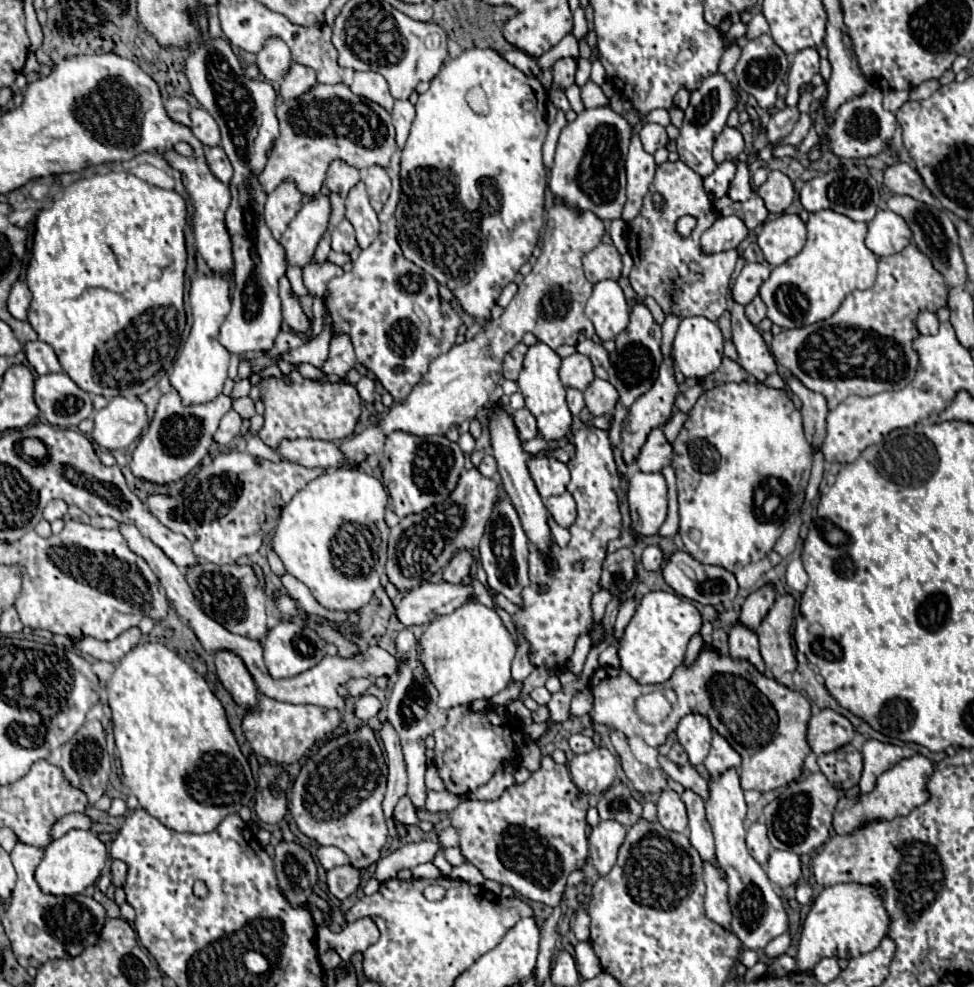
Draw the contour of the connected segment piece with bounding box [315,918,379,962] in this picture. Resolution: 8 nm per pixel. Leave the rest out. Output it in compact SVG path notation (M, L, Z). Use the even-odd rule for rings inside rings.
M359 918L357 922L347 924L339 934L329 932L329 928L317 928L315 946L319 954L335 950L341 956L341 960L347 962L355 952L367 950L373 942L377 942L377 938L379 938L377 924L371 918Z

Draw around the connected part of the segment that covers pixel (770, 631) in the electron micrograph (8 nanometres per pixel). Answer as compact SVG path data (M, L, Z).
M791 594L779 596L761 626L757 628L761 656L765 660L767 670L775 678L781 678L785 672L793 672L797 668L797 658L791 646L793 606L795 600Z

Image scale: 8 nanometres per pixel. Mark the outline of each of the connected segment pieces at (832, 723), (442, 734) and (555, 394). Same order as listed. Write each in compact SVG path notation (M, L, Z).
M829 708L819 710L809 720L807 740L817 756L839 750L845 744L851 744L855 736L857 736L855 726L835 710Z
M471 704L455 706L447 710L447 726L437 730L435 736L435 766L445 782L445 788L457 796L463 796L485 782L505 764L515 760L517 744L521 744L523 730L517 718L509 714L499 714L489 708L485 712L475 712Z
M537 342L535 346L529 348L521 374L519 374L519 388L525 396L525 406L527 410L537 418L537 428L539 428L539 436L547 442L551 440L561 440L567 436L573 416L569 414L569 406L565 402L565 384L561 382L557 370L561 368L561 358L543 342Z

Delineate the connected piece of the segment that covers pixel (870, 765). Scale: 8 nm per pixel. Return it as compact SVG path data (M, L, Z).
M867 740L861 754L865 766L863 766L859 788L863 794L869 794L877 784L877 778L885 770L893 768L903 758L911 758L915 752L909 746L895 746L895 744L883 744L879 740Z

